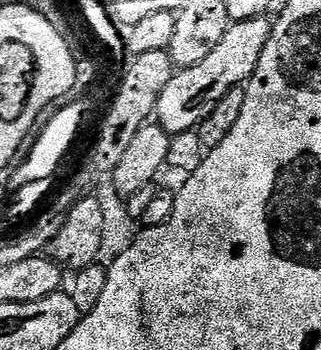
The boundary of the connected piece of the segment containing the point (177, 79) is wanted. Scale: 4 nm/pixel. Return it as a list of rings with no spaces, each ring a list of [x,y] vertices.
[[[267,19],[242,20],[231,25],[222,42],[219,42],[206,60],[181,68],[170,78],[166,90],[156,99],[155,119],[165,132],[191,132],[199,129],[200,123],[226,98],[232,88],[239,88],[254,74],[258,66],[258,58],[262,58],[262,50],[272,33],[272,24]]]

